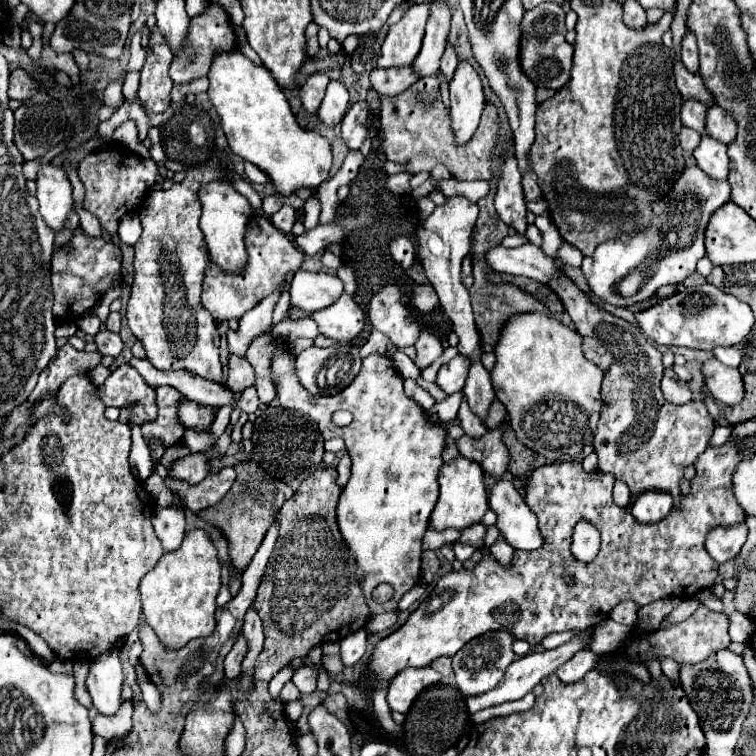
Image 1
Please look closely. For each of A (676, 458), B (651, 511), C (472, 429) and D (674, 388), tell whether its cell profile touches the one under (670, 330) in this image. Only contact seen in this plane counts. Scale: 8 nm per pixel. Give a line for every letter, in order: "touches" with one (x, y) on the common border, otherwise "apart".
A: touches (644, 334)
B: apart
C: apart
D: apart

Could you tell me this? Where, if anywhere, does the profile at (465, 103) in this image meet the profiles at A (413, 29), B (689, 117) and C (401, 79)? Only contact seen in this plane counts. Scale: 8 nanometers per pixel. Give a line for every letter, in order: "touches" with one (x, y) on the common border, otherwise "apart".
A: apart
B: apart
C: apart

